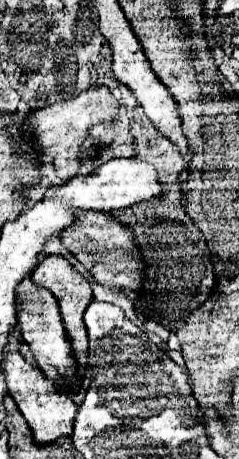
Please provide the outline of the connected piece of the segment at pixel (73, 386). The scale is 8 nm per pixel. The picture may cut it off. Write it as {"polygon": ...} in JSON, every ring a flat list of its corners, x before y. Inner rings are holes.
{"polygon":[[23,279,17,287,17,323,21,329,23,341,31,347,39,369,57,383,63,391,69,391,73,395,79,395,83,381,77,373,77,361,73,357,73,349,59,313,59,303,55,297,49,293,49,289,43,289,41,285,31,283,31,279]]}

